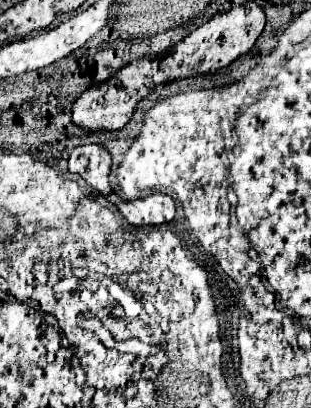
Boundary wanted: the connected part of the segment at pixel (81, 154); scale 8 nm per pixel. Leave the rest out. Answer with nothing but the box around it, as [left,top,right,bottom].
[69,145,111,195]

